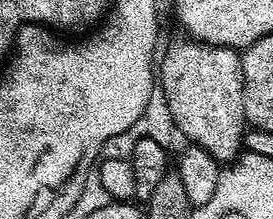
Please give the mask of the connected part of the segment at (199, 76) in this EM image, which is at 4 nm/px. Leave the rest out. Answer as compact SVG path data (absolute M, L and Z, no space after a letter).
M183 40L174 42L158 61L158 89L164 92L164 105L185 142L200 145L216 161L235 162L246 132L240 53L221 45Z

